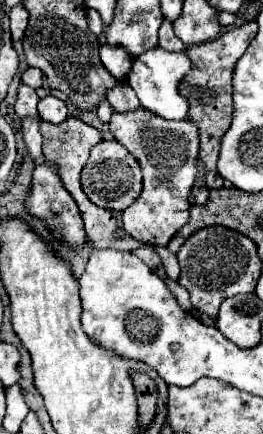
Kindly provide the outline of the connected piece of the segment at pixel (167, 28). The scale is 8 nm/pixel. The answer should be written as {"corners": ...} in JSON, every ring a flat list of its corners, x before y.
{"corners":[[164,20,162,26,160,26,160,40,158,40,158,46,162,50,168,50,168,52,182,52,186,46,176,38,174,30,172,30,172,22]]}

